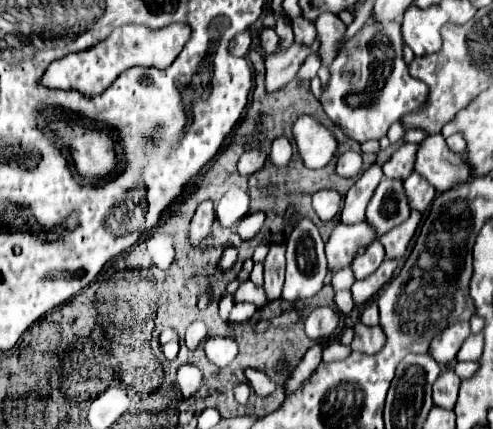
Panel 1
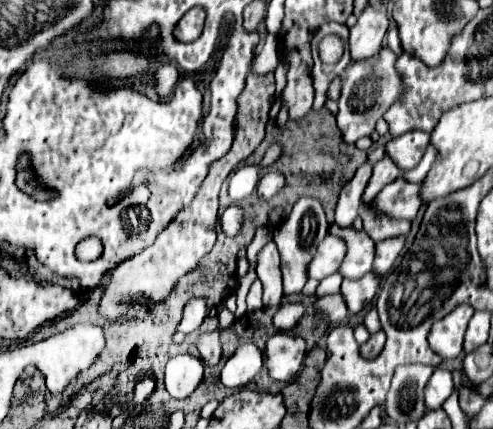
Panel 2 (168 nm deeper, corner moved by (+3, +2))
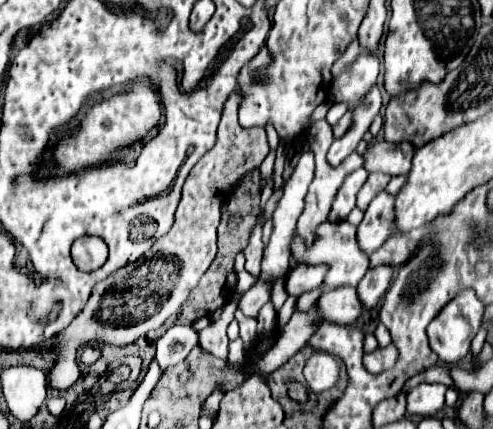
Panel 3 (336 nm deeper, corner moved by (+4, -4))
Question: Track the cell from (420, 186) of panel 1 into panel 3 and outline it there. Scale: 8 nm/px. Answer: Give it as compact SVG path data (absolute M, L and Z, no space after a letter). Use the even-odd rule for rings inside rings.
M381 191L367 207L363 221L357 227L361 249L371 255L395 231L395 197Z

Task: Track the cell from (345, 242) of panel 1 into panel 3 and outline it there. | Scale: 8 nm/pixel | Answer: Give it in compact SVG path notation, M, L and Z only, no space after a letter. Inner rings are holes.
M301 263L287 277L287 293L293 297L299 297L315 287L321 287L325 275L327 275L327 267L323 267L323 263L321 265Z

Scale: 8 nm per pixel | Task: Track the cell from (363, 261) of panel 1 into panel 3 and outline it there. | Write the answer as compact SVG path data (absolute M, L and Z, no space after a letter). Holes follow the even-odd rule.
M325 221L323 225L319 225L317 231L315 231L315 241L309 249L303 245L303 241L297 235L293 235L291 253L301 263L327 263L329 265L329 273L325 277L325 287L327 289L335 289L335 287L341 287L341 285L357 287L357 283L363 279L363 275L369 269L369 257L365 255L365 251L359 251L359 241L357 241L357 235L355 235L355 227L349 225L347 221L341 221L341 223Z

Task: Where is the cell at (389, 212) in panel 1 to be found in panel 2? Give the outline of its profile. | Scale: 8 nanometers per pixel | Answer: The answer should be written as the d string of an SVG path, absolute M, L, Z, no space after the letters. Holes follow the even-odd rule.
M364 209L362 221L364 221L364 231L372 237L374 243L390 237L400 237L410 231L410 221L378 221L378 217L372 217L370 209Z

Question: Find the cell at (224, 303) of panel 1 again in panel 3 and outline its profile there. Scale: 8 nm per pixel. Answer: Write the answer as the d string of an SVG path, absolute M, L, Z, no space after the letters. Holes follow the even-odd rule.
M232 299L231 303L225 305L221 317L217 321L211 321L209 327L205 327L201 333L199 333L199 343L205 351L213 353L215 357L221 357L225 359L227 357L227 345L229 345L229 339L227 339L227 325L233 321L233 313L237 309L237 300Z

